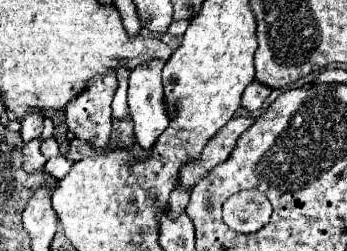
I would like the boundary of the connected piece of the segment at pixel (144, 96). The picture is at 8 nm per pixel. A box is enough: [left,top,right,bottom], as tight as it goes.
[128,59,168,149]

